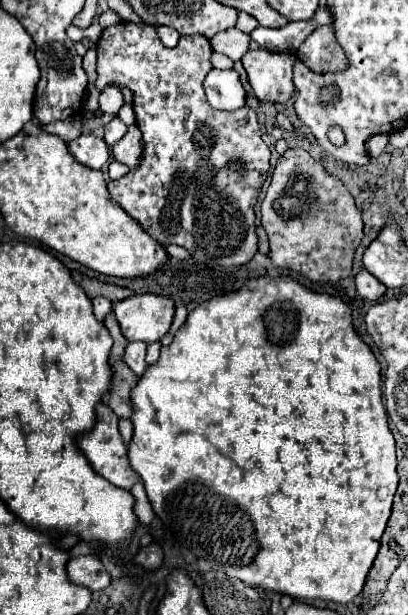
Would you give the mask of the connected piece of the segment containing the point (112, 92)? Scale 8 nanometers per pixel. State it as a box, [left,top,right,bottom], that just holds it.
[100,86,124,114]

